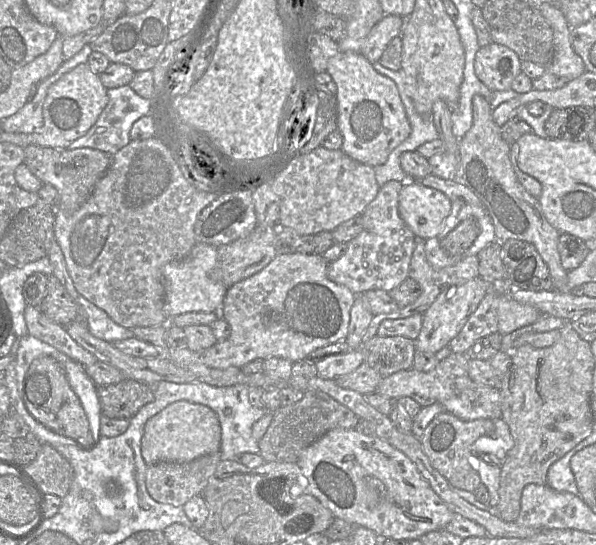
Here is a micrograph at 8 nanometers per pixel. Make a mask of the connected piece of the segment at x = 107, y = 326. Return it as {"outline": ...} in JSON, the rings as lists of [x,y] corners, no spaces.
{"outline":[[[76,288],[74,290],[79,295],[78,306],[81,306],[86,312],[88,329],[93,336],[112,344],[134,336],[131,329],[115,323],[105,311],[87,300]]]}

